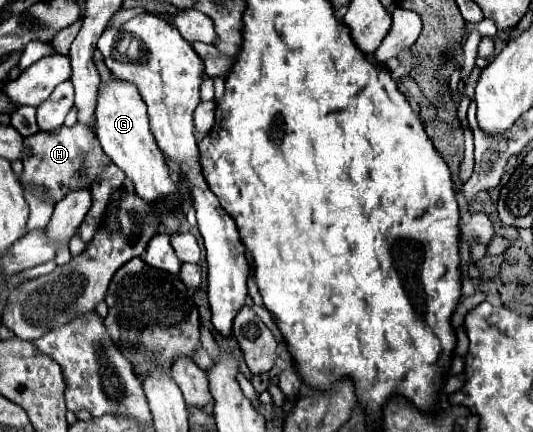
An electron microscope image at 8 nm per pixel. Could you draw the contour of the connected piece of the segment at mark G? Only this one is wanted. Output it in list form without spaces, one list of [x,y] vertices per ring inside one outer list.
[[[112,77],[108,83],[102,83],[98,89],[98,105],[94,119],[96,137],[104,153],[118,165],[124,175],[132,181],[136,195],[146,203],[164,201],[176,193],[176,181],[170,179],[170,169],[166,165],[164,153],[156,147],[154,135],[150,133],[146,103],[138,95],[138,89],[132,83]]]

